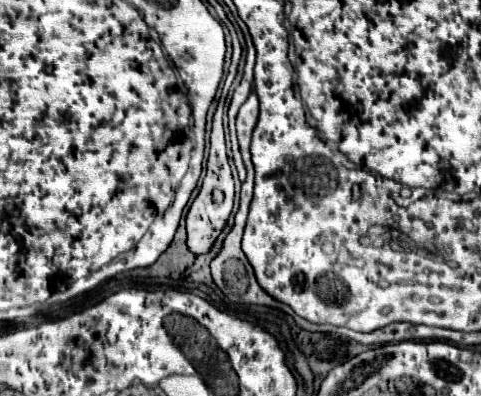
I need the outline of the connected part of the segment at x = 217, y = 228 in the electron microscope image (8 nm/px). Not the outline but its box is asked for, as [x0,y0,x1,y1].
[187,107,233,255]

